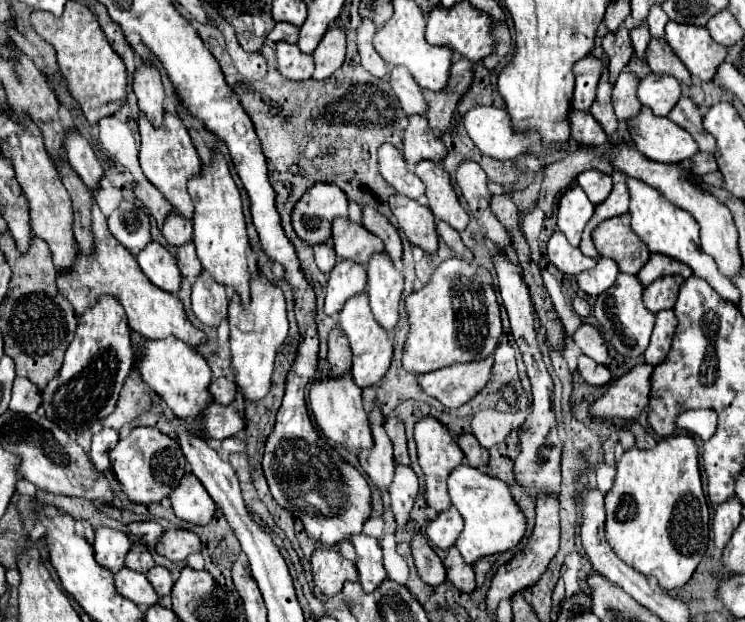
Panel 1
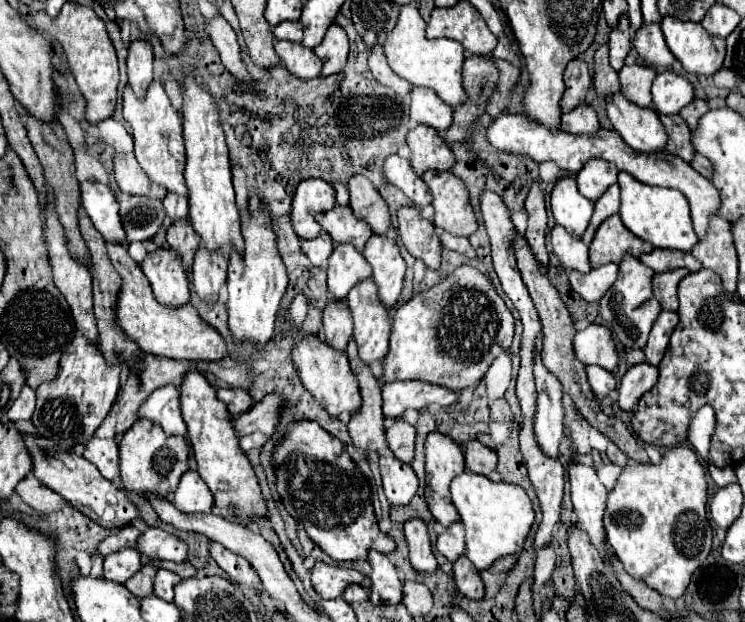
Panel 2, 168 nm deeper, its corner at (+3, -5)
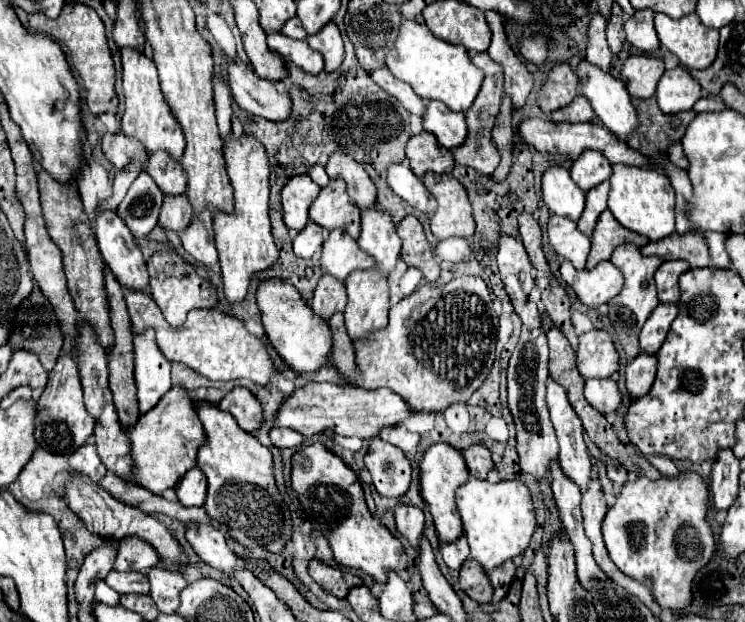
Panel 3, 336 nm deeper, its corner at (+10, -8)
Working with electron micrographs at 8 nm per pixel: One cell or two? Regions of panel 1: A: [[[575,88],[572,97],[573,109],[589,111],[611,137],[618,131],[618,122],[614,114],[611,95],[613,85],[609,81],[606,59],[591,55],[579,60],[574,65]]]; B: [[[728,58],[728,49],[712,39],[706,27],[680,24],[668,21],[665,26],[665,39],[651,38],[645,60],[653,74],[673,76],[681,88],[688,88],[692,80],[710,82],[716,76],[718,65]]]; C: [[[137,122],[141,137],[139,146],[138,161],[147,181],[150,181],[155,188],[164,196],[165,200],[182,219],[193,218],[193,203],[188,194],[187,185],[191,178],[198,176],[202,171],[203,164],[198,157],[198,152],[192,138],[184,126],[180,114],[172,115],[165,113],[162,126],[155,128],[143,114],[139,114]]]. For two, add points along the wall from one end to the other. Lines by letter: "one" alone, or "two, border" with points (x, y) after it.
A: two, border (605, 66), (597, 83), (595, 97), (589, 107), (589, 111)
B: two, border (665, 39), (669, 48), (693, 79)
C: one

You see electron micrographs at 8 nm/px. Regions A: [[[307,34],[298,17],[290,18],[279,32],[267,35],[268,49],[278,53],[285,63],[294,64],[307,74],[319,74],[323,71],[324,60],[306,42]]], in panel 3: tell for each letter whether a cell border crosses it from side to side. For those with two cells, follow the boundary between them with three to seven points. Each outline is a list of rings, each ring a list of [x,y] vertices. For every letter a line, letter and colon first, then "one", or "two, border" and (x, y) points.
A: two, border (279, 30), (283, 35), (305, 39)

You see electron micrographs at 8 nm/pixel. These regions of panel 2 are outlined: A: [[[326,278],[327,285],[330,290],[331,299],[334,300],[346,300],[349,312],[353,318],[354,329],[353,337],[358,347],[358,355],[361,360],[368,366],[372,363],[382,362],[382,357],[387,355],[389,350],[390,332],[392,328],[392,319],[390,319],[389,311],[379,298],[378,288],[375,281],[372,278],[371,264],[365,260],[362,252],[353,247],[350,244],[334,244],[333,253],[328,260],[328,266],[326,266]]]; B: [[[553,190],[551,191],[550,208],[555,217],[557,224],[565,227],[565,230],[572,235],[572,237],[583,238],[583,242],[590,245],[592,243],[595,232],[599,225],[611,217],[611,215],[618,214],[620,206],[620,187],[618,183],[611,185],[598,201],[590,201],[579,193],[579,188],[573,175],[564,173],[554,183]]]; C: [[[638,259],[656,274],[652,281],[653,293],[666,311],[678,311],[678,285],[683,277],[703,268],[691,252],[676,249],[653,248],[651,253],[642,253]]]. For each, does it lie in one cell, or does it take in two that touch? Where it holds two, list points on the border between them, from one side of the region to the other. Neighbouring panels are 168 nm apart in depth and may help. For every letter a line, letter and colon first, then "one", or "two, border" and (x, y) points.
A: two, border (371, 277), (359, 280), (348, 291), (345, 299)
B: two, border (594, 202), (593, 212), (582, 232), (582, 237)
C: two, border (689, 271), (686, 268), (680, 267), (655, 273)

